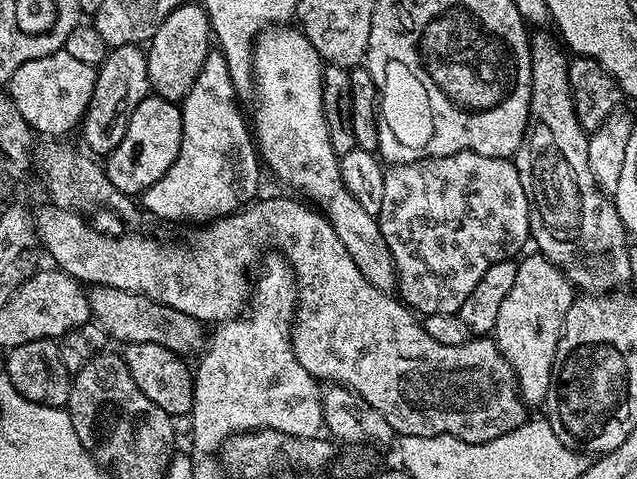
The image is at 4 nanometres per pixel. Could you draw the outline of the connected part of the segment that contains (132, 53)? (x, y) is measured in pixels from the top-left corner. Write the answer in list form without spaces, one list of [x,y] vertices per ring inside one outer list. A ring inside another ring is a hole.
[[[140,44],[111,47],[97,69],[94,92],[82,119],[83,145],[96,156],[106,156],[118,148],[122,136],[126,136],[126,128],[130,128],[130,116],[134,116],[134,108],[138,108],[138,104],[149,97],[151,89],[145,47]]]

